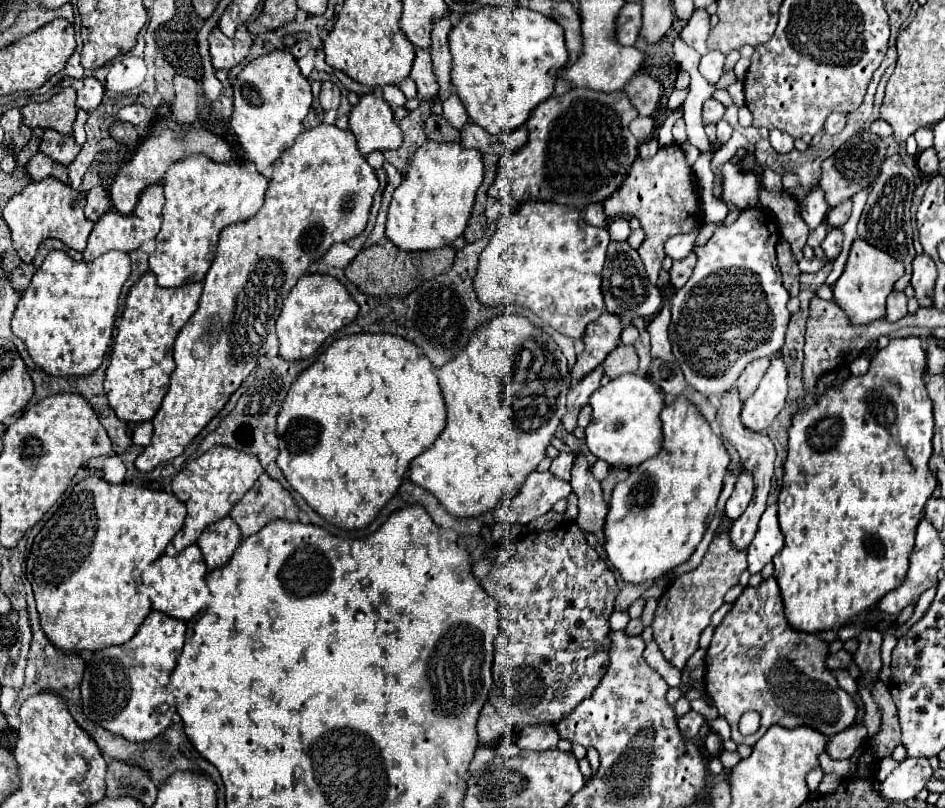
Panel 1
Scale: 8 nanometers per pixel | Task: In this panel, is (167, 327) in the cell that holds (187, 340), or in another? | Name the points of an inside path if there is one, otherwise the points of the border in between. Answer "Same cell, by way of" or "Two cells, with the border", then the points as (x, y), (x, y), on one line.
Two cells, with the border (168, 391), (170, 376), (175, 368), (173, 357), (174, 342), (180, 330), (182, 330), (186, 322), (192, 317), (192, 314), (198, 309), (203, 285)

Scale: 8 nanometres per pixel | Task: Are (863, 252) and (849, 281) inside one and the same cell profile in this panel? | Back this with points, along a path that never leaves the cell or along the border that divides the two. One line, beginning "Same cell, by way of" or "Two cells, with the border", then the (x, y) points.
Same cell, by way of (862, 268)

